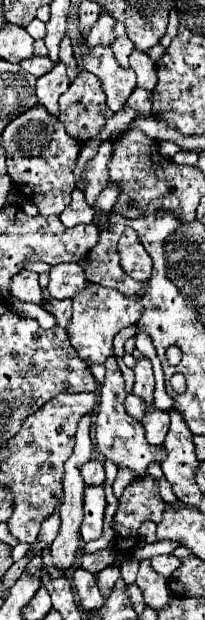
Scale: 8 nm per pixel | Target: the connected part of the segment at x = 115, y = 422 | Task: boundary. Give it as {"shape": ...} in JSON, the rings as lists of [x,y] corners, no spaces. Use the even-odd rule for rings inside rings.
{"shape":[[[109,357],[105,361],[105,381],[101,385],[101,403],[97,409],[97,425],[95,425],[95,437],[97,437],[97,445],[99,445],[99,453],[105,459],[111,459],[115,465],[119,467],[129,467],[131,471],[135,471],[137,477],[145,477],[147,475],[147,467],[151,461],[159,461],[165,459],[165,451],[163,447],[149,447],[149,443],[145,441],[145,431],[143,425],[129,417],[125,411],[125,381],[121,375],[121,369],[117,365],[115,357]]]}

